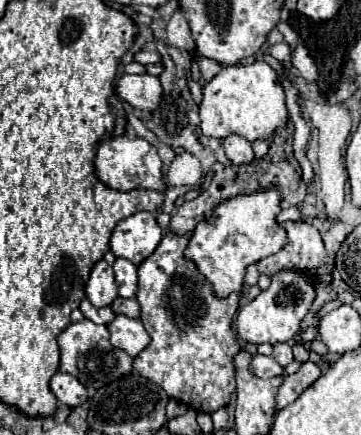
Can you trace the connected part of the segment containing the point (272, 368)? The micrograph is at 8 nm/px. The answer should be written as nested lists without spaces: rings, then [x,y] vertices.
[[[255,355],[253,363],[251,363],[251,371],[261,377],[261,379],[269,379],[275,375],[283,375],[283,367],[275,361],[273,355]]]

